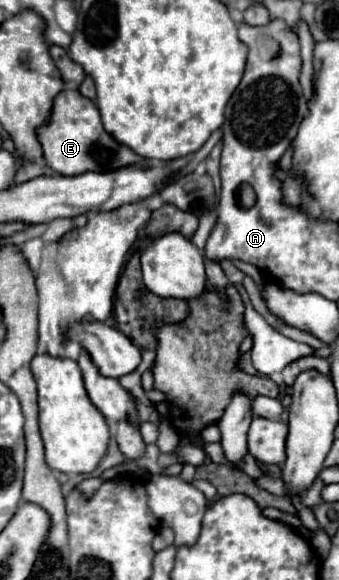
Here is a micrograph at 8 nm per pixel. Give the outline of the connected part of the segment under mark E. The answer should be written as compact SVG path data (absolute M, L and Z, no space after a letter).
M61 90L53 100L49 122L37 128L37 140L43 146L43 156L49 168L63 176L79 176L83 172L111 172L123 166L137 164L147 168L147 160L137 156L131 148L117 144L105 130L97 106L79 94L79 90Z

